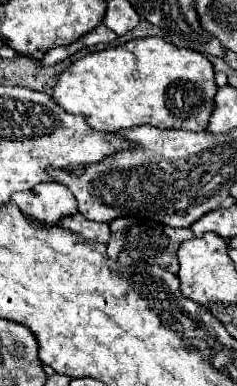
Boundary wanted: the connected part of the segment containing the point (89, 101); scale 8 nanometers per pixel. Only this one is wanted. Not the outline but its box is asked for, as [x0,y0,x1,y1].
[53,36,217,134]

